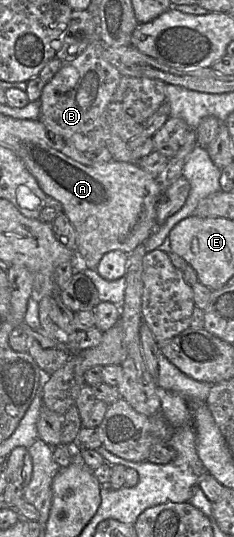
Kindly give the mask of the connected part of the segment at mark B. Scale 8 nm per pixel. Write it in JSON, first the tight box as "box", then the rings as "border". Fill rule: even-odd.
{"box":[38,37,138,163],"border":[[[98,37],[74,60],[62,62],[55,76],[44,85],[39,99],[38,120],[49,133],[61,136],[67,145],[82,153],[104,147],[111,153],[112,160],[138,163],[127,142],[111,131],[105,117],[106,108],[112,102],[121,77],[117,68],[104,59],[104,44]]]}

